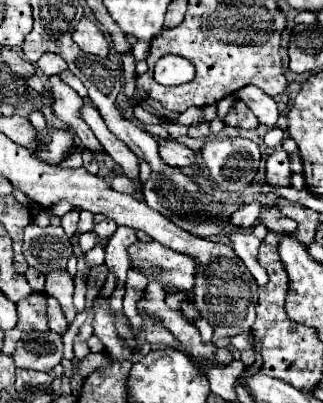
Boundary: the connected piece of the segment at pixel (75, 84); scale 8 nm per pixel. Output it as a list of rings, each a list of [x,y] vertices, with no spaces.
[[[64,70],[62,74],[60,74],[60,80],[64,82],[64,84],[68,84],[72,90],[76,90],[82,98],[86,98],[88,96],[88,92],[86,92],[86,88],[84,88],[84,84],[72,74],[72,72],[68,72],[68,70]]]

